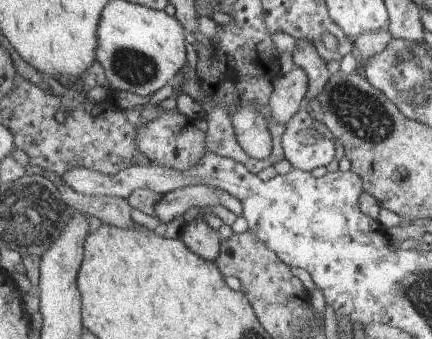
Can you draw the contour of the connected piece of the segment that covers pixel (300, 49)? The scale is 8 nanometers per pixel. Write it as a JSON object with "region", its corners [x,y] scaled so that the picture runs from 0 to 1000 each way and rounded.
{"region":[[[711,112],[688,118],[688,147],[683,147],[676,177],[681,180],[678,195],[701,201],[715,224],[715,268],[711,271],[708,304],[729,295],[748,271],[748,260],[757,254],[757,242],[769,224],[762,201],[757,201],[757,183],[743,171],[729,130]]]}

